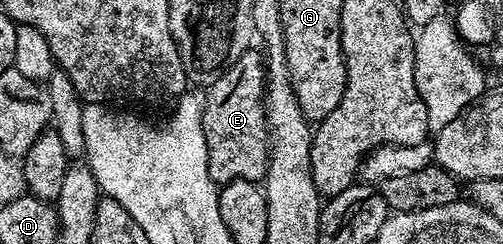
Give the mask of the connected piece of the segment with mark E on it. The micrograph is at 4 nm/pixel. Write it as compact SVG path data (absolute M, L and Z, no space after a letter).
M253 52L242 54L237 65L222 78L216 78L210 87L211 95L203 102L203 131L207 145L209 176L220 187L230 182L245 180L256 184L267 177L269 167L269 125L265 113L265 78L261 73L261 60Z

